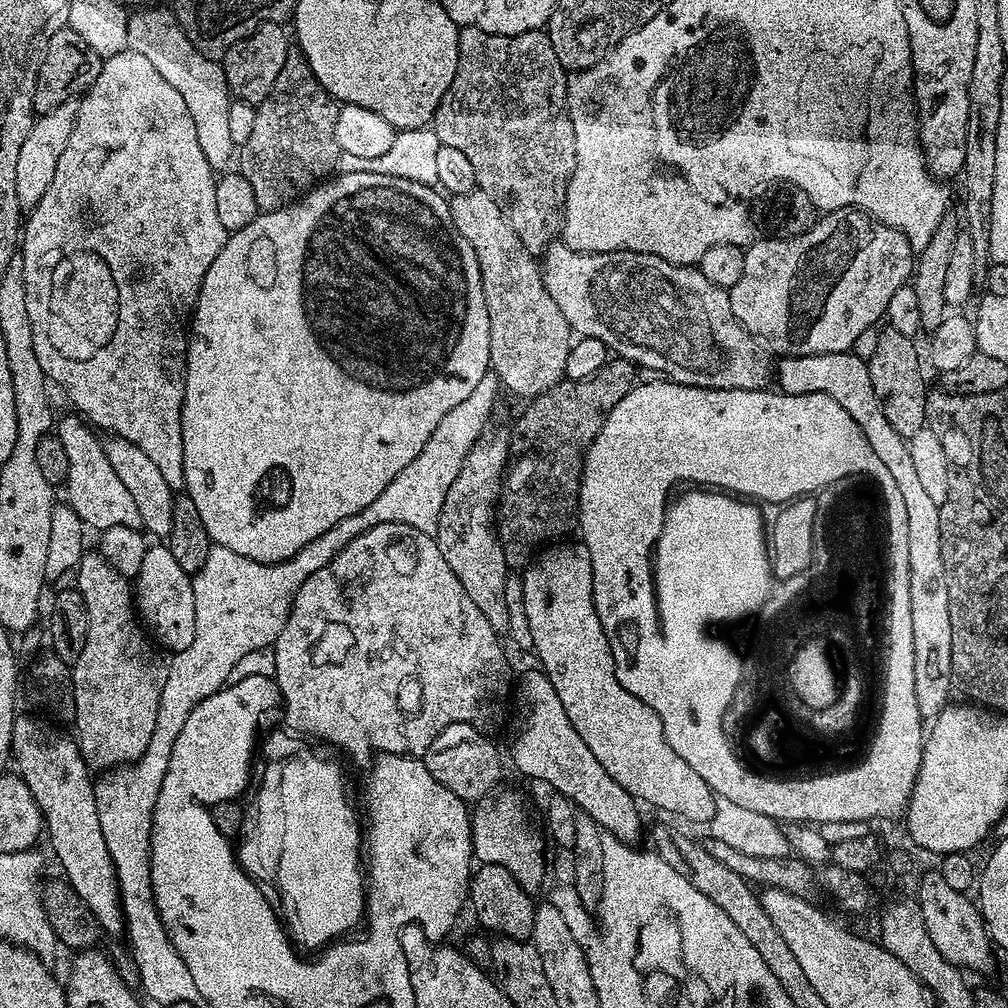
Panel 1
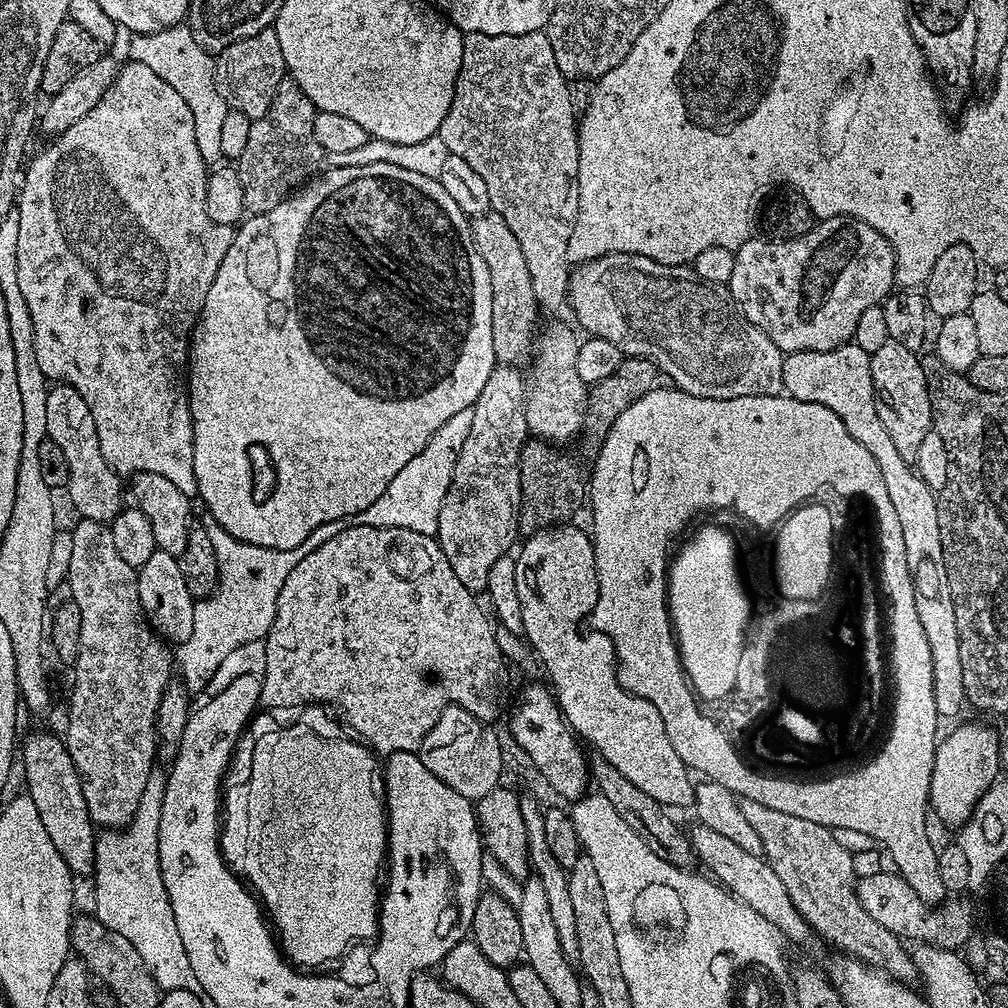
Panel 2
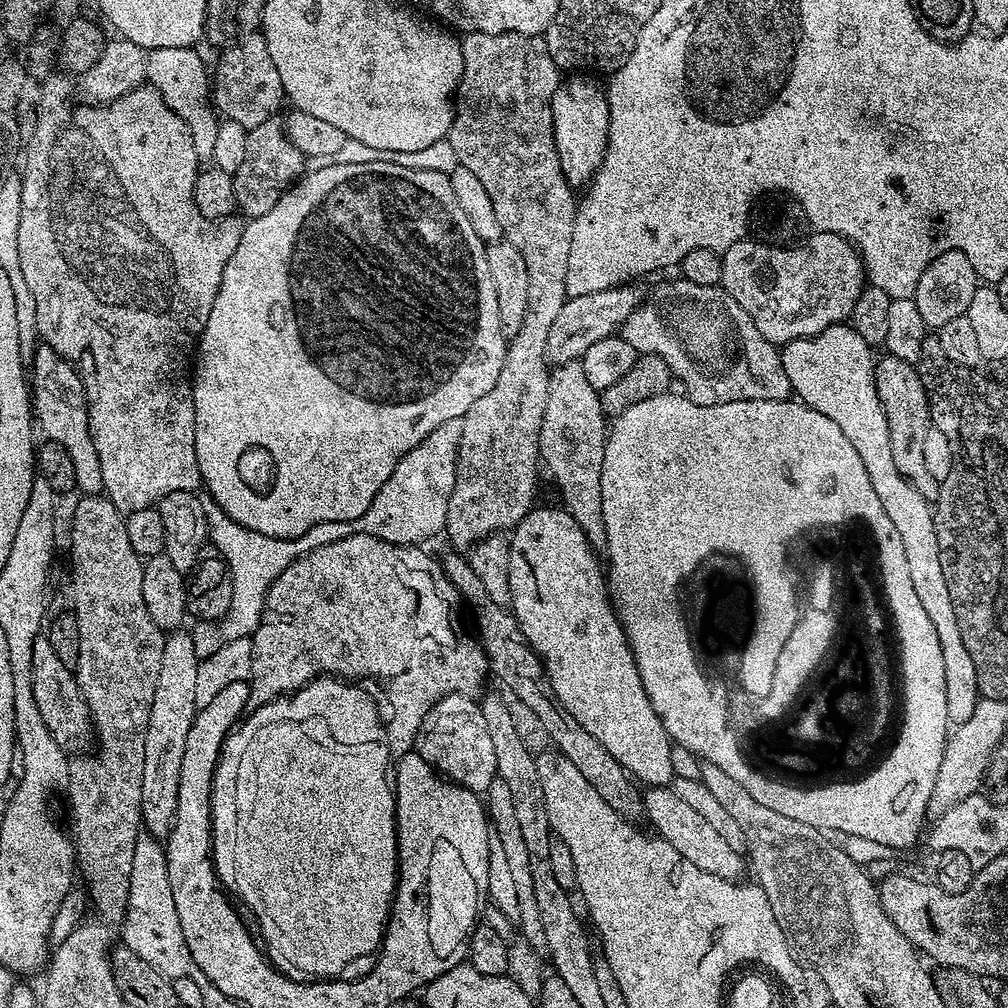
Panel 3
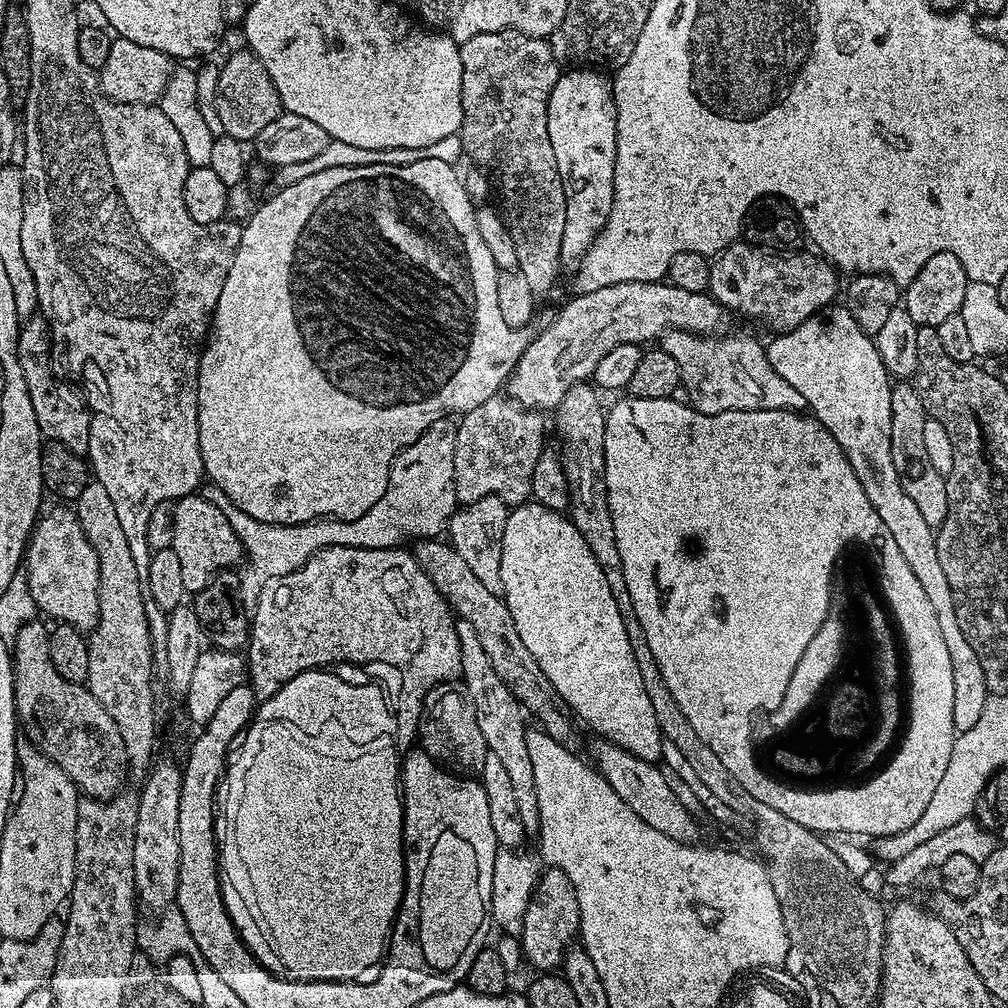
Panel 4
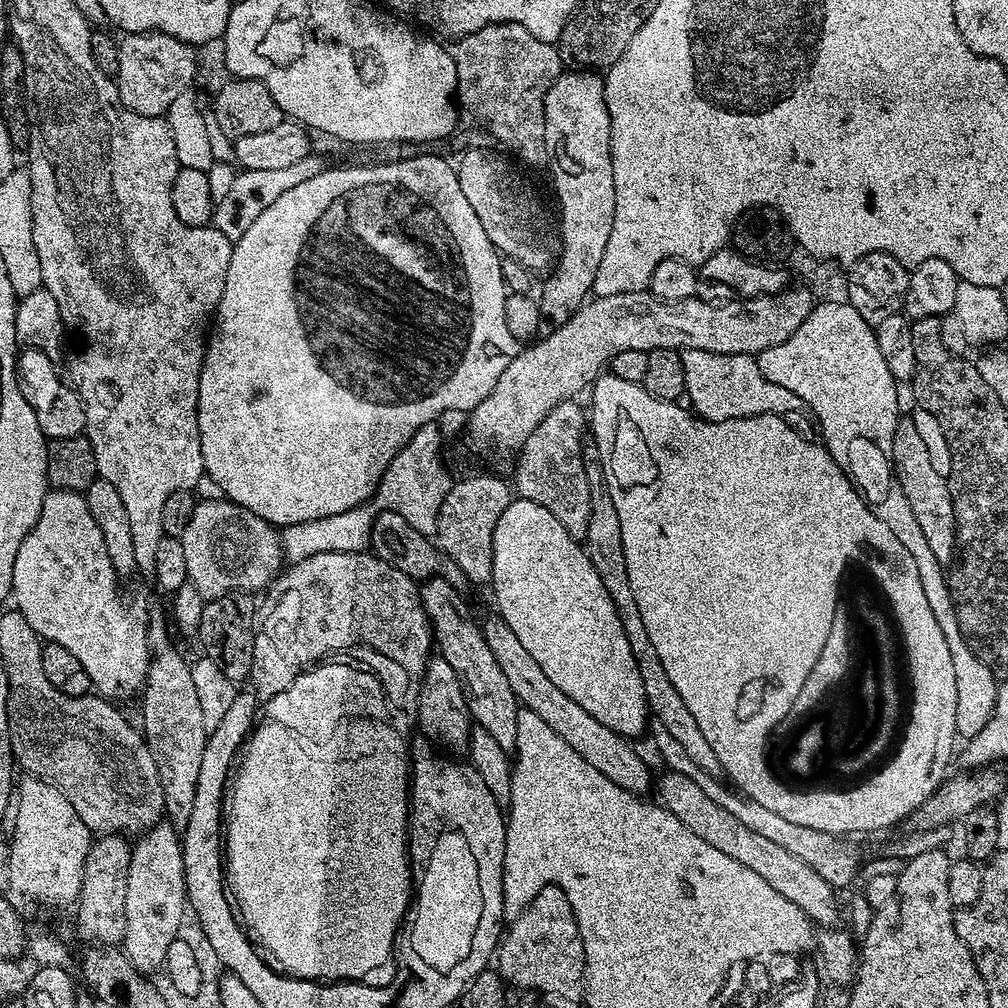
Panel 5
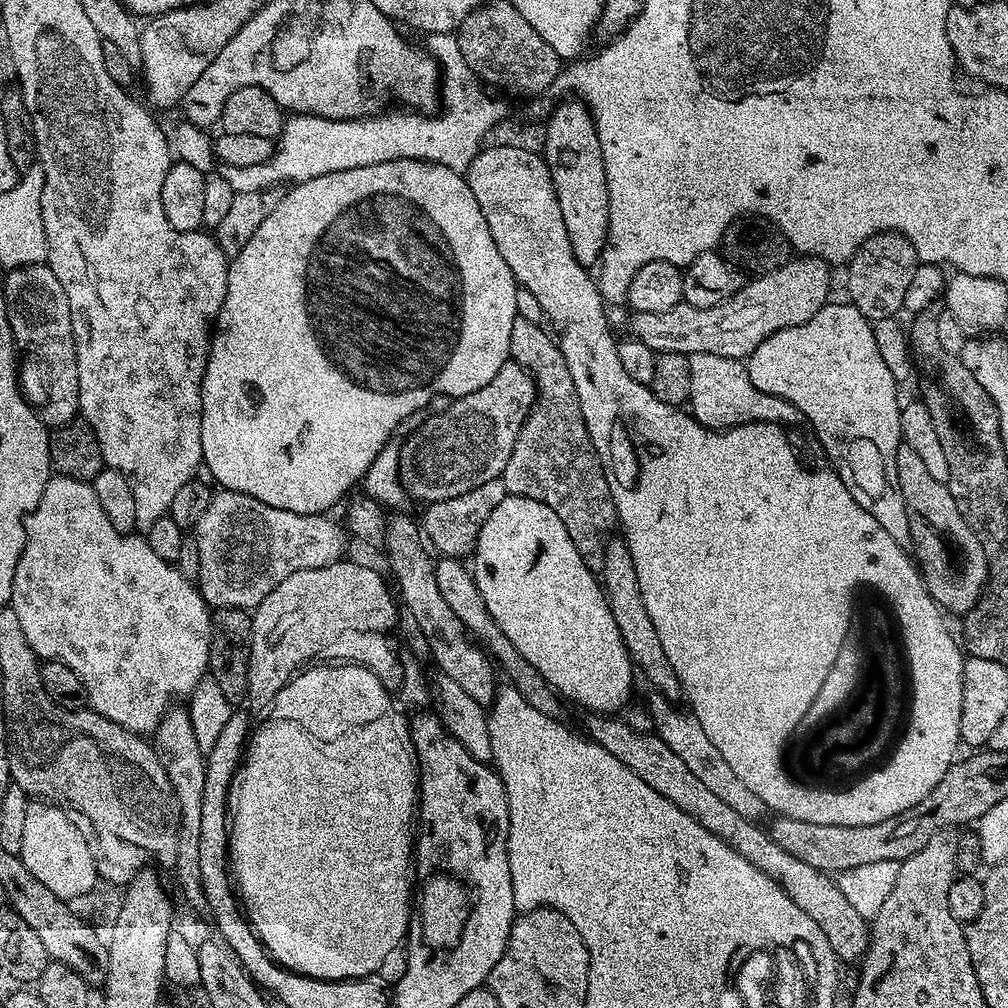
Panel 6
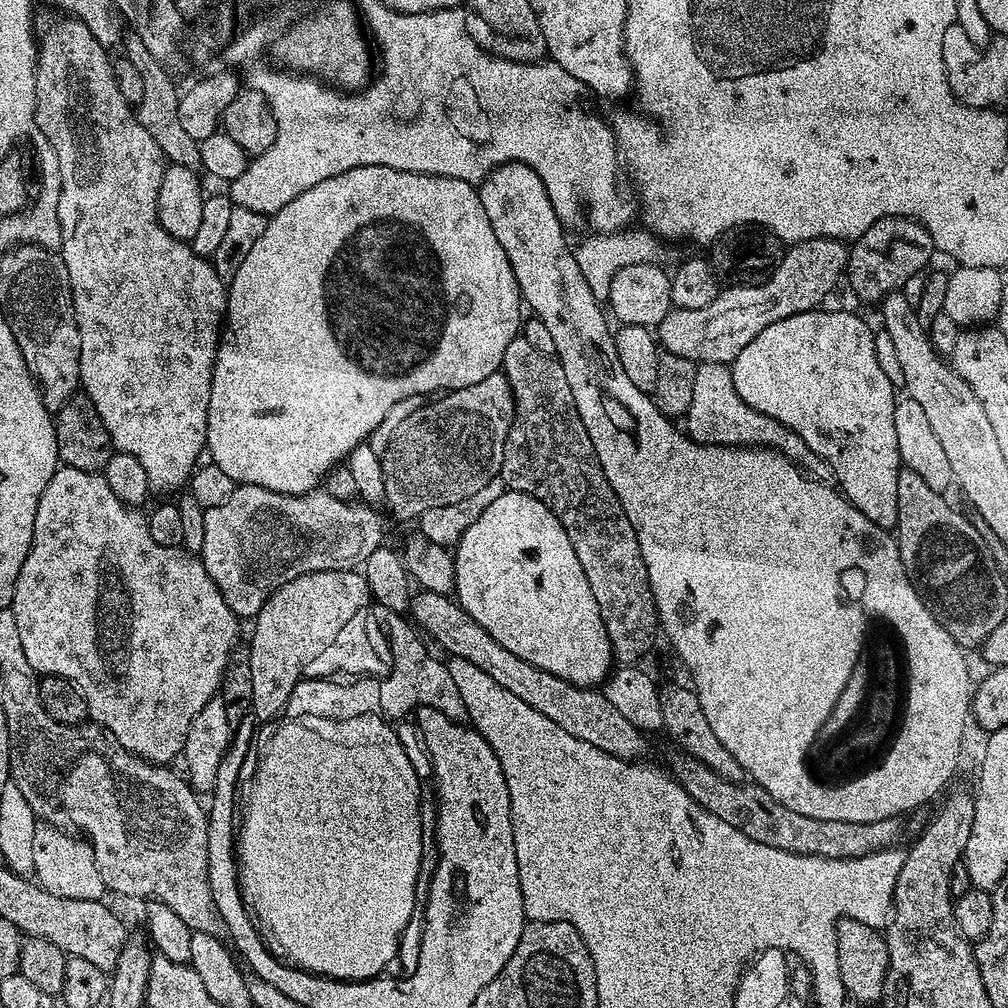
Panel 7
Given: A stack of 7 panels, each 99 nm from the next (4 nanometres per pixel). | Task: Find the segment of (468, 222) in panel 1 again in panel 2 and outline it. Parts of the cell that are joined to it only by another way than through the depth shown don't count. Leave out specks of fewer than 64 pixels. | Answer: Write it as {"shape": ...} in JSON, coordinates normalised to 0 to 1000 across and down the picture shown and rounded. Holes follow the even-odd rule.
{"shape":[[[490,209],[471,215],[467,219],[468,235],[474,244],[474,252],[478,252],[478,260],[482,260],[482,268],[486,268],[486,284],[488,285],[488,326],[490,327],[490,351],[496,359],[516,359],[528,341],[528,328],[532,325],[532,310],[534,303],[530,292],[530,283],[526,280],[526,268],[522,265],[522,255],[518,253],[518,244],[514,244],[514,236],[506,229],[506,224]],[[552,321],[540,333],[540,338],[532,345],[532,354],[528,357],[528,373],[523,374],[520,402],[522,403],[522,419],[524,428],[529,434],[552,442],[560,442],[563,437],[576,432],[583,412],[584,382],[577,379],[573,372],[573,347],[575,337],[560,321]]]}

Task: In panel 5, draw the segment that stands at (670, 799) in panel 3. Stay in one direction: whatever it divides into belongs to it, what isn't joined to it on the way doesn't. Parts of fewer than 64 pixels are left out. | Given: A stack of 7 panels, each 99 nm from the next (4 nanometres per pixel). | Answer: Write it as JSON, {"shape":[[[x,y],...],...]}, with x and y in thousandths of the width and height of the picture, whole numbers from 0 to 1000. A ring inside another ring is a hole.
{"shape":[[[487,610],[478,615],[482,641],[490,645],[490,653],[494,653],[494,661],[498,661],[498,669],[502,669],[502,677],[506,677],[506,685],[510,685],[513,695],[534,708],[534,712],[538,712],[538,716],[542,716],[542,720],[546,720],[546,724],[550,724],[550,728],[554,728],[554,732],[558,732],[558,736],[562,736],[565,744],[570,744],[577,752],[581,752],[581,756],[585,756],[589,764],[601,768],[601,772],[617,780],[617,784],[639,788],[646,778],[648,781],[648,767],[633,752],[628,739],[620,731],[605,724],[605,720],[597,720],[593,712],[585,712],[585,708],[581,708],[581,704],[577,704],[573,696],[569,696],[563,688],[558,688],[558,685],[554,685],[554,681],[550,681],[550,677],[542,673],[538,661],[534,661],[534,657],[526,653],[526,649],[518,642],[518,637],[514,637],[510,625],[502,621],[496,610]]]}

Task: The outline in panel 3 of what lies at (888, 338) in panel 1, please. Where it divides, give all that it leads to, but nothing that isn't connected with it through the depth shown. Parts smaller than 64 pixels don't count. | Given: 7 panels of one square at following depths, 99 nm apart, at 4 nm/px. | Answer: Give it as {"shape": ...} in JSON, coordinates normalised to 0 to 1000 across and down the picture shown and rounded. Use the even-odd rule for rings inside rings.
{"shape":[[[880,351],[868,358],[869,386],[875,399],[875,407],[879,411],[879,423],[883,423],[883,451],[887,454],[887,462],[891,462],[891,470],[915,490],[922,498],[927,498],[933,489],[933,477],[923,470],[917,452],[917,436],[919,427],[927,424],[925,412],[921,406],[919,387],[915,383],[915,375],[909,369],[909,363],[903,359],[895,359],[895,355],[887,355]]]}

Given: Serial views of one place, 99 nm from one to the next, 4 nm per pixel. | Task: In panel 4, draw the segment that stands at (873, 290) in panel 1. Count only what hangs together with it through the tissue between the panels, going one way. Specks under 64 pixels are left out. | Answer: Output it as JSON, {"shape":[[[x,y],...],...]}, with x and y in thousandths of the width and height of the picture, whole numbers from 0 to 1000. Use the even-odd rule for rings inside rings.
{"shape":[[[731,240],[719,246],[705,259],[704,280],[702,290],[706,297],[712,299],[714,305],[719,308],[727,306],[730,310],[736,310],[746,317],[755,317],[763,321],[767,330],[773,331],[788,327],[788,323],[796,323],[800,315],[804,315],[809,310],[814,310],[822,305],[833,286],[834,275],[830,267],[816,253],[809,249],[790,248],[785,252],[767,250],[761,246],[750,246],[741,240]]]}

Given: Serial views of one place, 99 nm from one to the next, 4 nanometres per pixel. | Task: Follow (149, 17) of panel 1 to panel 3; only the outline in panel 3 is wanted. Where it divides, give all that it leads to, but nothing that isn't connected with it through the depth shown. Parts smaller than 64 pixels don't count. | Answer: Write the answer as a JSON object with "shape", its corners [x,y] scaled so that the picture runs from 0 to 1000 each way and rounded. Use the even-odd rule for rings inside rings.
{"shape":[[[193,47],[188,48],[152,48],[147,52],[147,78],[146,82],[155,87],[175,113],[185,121],[188,129],[188,138],[192,141],[192,153],[196,153],[199,161],[211,158],[213,133],[216,122],[216,112],[210,98],[210,84],[208,82],[208,67],[202,64],[200,57],[194,53]]]}

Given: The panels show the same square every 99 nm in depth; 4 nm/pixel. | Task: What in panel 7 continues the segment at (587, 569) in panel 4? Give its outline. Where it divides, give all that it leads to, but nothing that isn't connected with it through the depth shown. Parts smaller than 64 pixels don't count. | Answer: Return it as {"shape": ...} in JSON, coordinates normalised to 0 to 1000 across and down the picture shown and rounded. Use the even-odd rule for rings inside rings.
{"shape":[[[505,486],[500,487],[494,494],[490,494],[490,498],[486,498],[486,502],[482,502],[482,506],[478,506],[478,510],[474,510],[474,514],[467,520],[466,526],[462,526],[462,530],[458,530],[456,537],[450,541],[448,557],[452,570],[452,586],[450,588],[452,598],[458,605],[462,605],[462,609],[466,609],[466,613],[470,613],[470,617],[474,617],[474,621],[478,621],[478,625],[482,625],[482,629],[486,629],[486,633],[490,633],[490,637],[502,641],[502,645],[506,645],[506,649],[514,649],[514,653],[522,653],[522,657],[526,657],[526,661],[542,665],[546,669],[558,673],[563,679],[572,679],[575,683],[585,683],[600,678],[608,666],[609,654],[605,633],[602,632],[601,621],[598,620],[597,609],[594,608],[593,598],[590,597],[588,586],[585,585],[580,566],[577,565],[576,559],[569,550],[564,531],[562,530],[562,526],[559,525],[550,509],[534,494]]]}

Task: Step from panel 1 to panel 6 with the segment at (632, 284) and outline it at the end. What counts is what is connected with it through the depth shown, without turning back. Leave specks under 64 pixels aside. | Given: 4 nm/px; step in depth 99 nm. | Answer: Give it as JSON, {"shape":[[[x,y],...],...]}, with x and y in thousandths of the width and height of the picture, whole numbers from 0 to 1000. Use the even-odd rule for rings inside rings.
{"shape":[[[687,350],[683,354],[685,359],[685,391],[683,398],[688,401],[687,414],[701,425],[717,427],[727,425],[733,421],[747,421],[760,419],[761,421],[795,420],[794,409],[782,397],[775,393],[756,391],[748,379],[744,379],[742,363],[738,357],[716,355],[716,351]]]}

